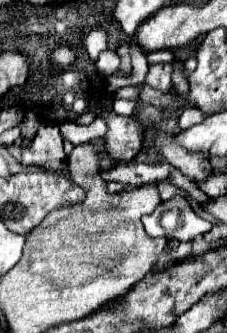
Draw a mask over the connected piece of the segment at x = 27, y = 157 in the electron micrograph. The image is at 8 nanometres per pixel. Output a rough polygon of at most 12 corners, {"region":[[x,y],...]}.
{"region":[[42,123],[22,165],[68,169],[57,123]]}

